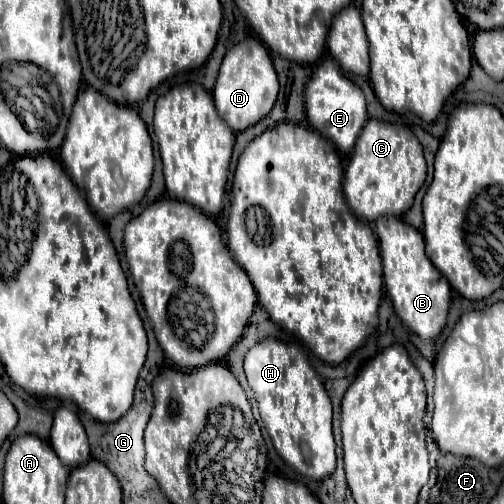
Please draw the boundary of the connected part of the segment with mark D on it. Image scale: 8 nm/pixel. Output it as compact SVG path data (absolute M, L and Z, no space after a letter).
M248 36L236 46L232 46L222 60L214 86L214 104L224 122L228 122L228 126L234 132L246 130L248 126L256 124L262 116L270 112L270 108L276 102L276 96L278 96L278 74L272 66L272 58L266 46L254 36Z

